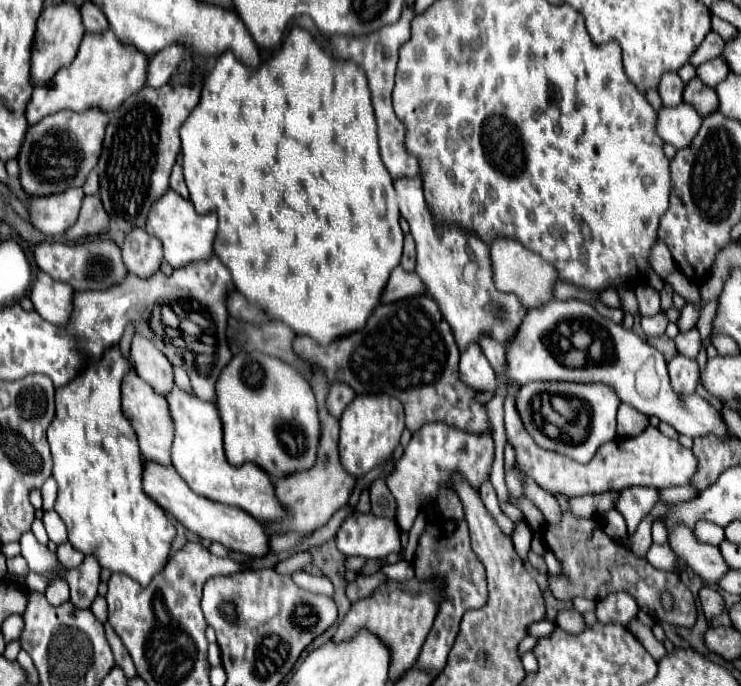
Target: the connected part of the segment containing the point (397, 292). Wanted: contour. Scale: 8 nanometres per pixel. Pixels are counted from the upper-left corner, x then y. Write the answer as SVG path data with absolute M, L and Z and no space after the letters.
M395 267L381 293L381 303L393 303L417 293L425 293L421 279L415 273L405 273L401 267Z

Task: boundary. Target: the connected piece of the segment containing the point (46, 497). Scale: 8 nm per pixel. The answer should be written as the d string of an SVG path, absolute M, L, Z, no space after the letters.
M53 477L43 483L41 495L43 495L43 509L51 509L55 505L55 499L57 499L57 483Z

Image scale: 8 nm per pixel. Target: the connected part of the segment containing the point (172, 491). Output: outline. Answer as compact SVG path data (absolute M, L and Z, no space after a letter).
M147 463L143 471L143 489L147 491L147 495L151 495L151 499L155 499L165 511L171 511L189 531L197 533L201 539L217 541L225 545L229 551L243 553L249 557L267 557L273 553L269 545L269 535L267 531L263 531L263 525L257 519L253 519L247 511L239 507L219 505L193 493L173 467Z

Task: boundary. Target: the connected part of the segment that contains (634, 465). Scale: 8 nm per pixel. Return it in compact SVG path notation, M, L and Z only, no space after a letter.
M517 383L507 385L505 395L505 429L507 429L507 441L515 445L519 467L539 483L549 495L589 495L589 493L605 493L611 489L627 489L633 485L643 487L675 487L675 485L687 485L691 481L691 475L695 475L695 469L699 467L699 461L695 459L691 449L685 449L679 441L665 437L655 427L647 427L643 435L637 437L615 437L603 447L599 447L597 455L591 459L591 463L575 463L571 457L563 457L555 451L547 451L539 447L531 435L527 435L527 429L523 427L523 421L519 419L519 413L515 411L515 395L519 393Z

